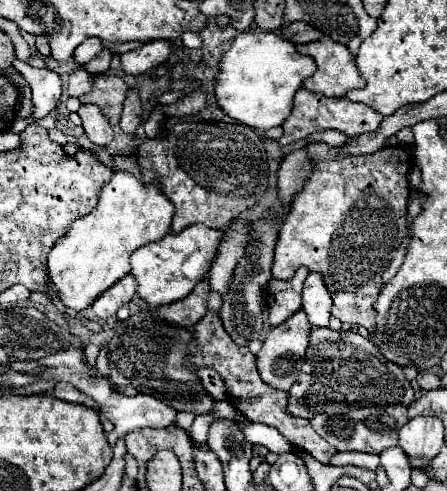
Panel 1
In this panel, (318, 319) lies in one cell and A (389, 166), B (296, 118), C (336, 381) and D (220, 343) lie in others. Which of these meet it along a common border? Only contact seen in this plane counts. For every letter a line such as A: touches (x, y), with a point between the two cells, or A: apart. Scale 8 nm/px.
A: touches (326, 289)
B: apart
C: touches (319, 327)
D: apart

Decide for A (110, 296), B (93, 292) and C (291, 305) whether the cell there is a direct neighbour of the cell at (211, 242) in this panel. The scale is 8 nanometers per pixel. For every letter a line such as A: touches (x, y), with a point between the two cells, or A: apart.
A: touches (134, 281)
B: touches (143, 245)
C: apart

